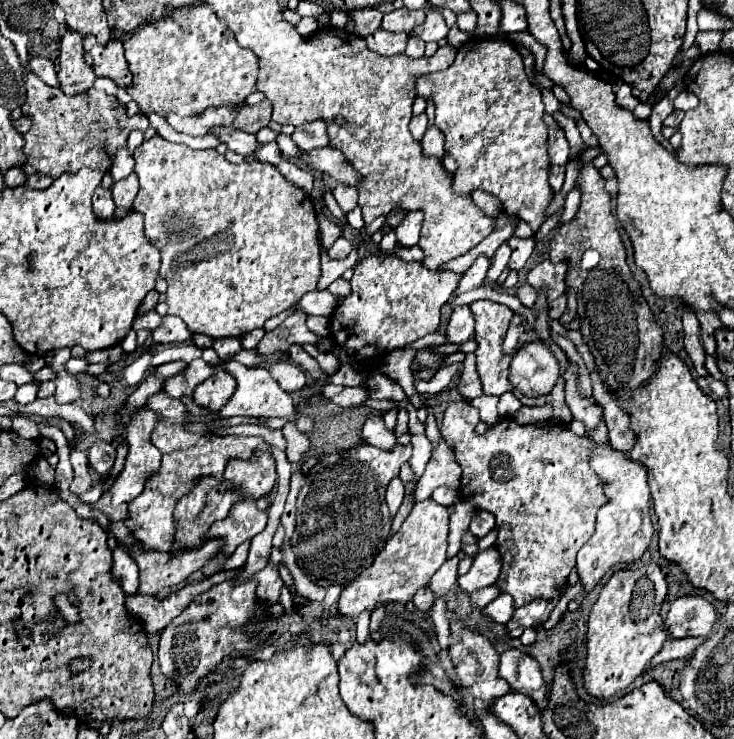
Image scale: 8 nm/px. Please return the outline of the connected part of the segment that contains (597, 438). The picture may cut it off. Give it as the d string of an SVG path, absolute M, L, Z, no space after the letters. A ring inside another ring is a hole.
M601 420L601 424L597 424L593 430L585 430L585 436L589 436L593 442L601 442L601 444L607 444L607 426L605 422Z

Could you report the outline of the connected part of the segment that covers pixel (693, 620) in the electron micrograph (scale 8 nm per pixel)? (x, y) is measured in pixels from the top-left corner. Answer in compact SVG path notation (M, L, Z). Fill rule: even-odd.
M677 598L671 602L663 628L669 638L707 636L715 624L715 608L705 598Z

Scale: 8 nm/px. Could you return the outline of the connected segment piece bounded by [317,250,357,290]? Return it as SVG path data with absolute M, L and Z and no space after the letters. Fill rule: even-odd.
M353 250L345 260L333 260L333 258L329 258L323 252L323 256L321 256L321 276L317 280L317 290L327 290L327 286L333 280L341 278L343 272L349 270L349 268L353 268L355 264L357 264L357 250Z

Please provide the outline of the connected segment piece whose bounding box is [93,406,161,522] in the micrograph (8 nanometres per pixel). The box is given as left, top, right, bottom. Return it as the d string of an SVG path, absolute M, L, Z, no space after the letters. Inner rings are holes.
M143 406L143 408L135 410L133 414L129 414L129 418L131 418L129 428L127 428L127 436L129 436L129 438L127 438L129 456L127 456L127 462L125 462L125 470L121 472L121 476L117 476L113 488L111 488L109 492L105 492L99 502L93 504L93 508L101 510L111 522L115 522L115 520L125 522L125 520L127 520L127 506L129 506L129 502L131 502L135 496L139 496L139 492L141 492L145 480L159 468L159 462L161 462L161 452L151 444L151 432L153 432L153 428L157 426L159 416L153 414L149 408Z

